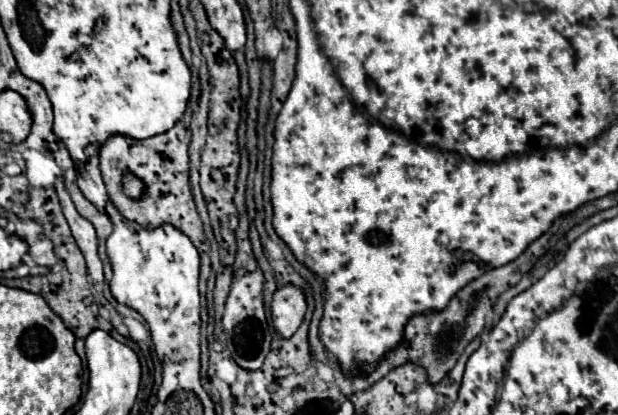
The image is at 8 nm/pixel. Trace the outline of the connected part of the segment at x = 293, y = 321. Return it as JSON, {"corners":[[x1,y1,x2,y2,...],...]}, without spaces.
{"corners":[[286,284,276,290,272,300,272,322,282,338,290,338,298,330,306,308,306,294,298,286]]}

